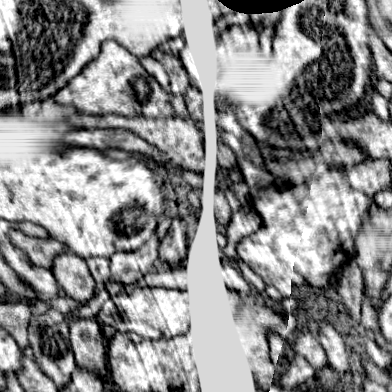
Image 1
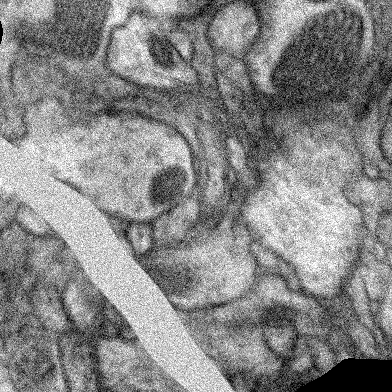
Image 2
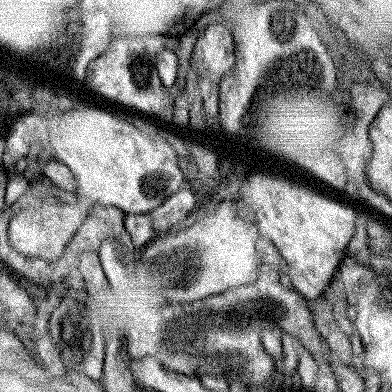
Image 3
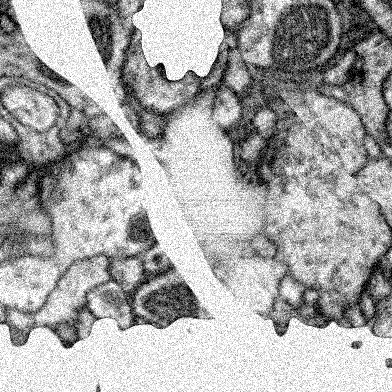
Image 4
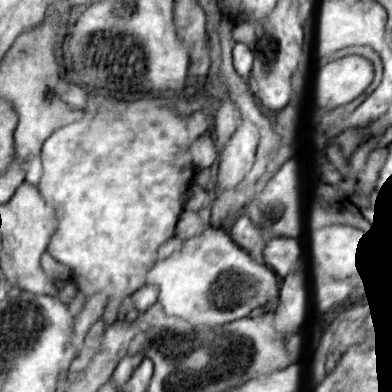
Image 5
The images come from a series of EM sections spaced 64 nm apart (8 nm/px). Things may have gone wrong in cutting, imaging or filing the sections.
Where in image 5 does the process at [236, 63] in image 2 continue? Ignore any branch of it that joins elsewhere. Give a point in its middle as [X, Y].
[199, 60]

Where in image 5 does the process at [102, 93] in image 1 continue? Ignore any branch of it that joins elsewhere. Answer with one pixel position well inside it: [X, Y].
[276, 43]

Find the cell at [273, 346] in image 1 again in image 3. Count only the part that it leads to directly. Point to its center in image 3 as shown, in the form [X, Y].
[272, 339]

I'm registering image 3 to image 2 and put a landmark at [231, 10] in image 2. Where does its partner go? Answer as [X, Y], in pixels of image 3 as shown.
[213, 34]

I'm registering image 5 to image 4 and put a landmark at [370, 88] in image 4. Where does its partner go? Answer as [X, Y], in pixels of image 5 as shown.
[32, 112]

